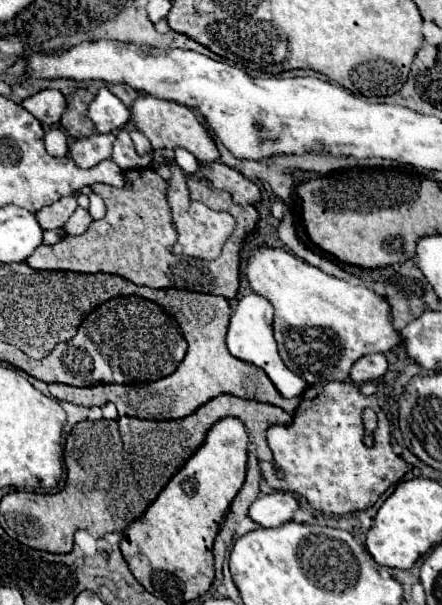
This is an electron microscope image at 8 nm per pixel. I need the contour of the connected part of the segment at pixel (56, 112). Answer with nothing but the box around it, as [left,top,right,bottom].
[21,88,65,126]

